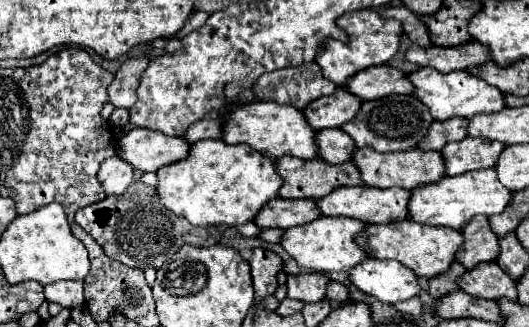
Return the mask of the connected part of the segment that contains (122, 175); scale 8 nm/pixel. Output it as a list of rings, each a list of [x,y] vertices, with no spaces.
[[[113,155],[101,163],[97,177],[107,195],[121,195],[133,183],[133,167],[119,155]]]

